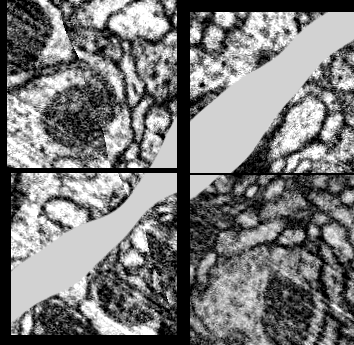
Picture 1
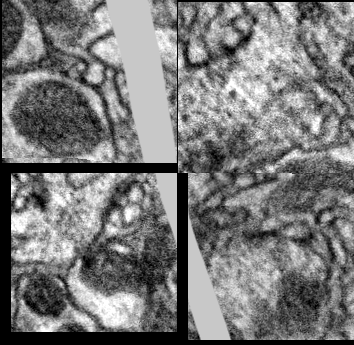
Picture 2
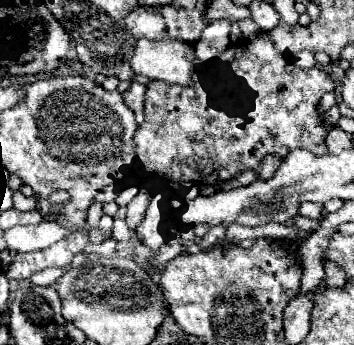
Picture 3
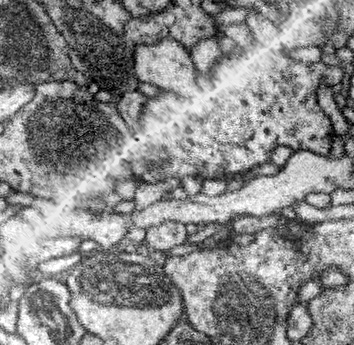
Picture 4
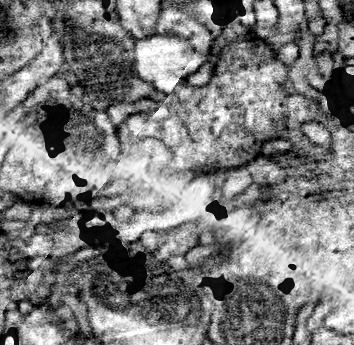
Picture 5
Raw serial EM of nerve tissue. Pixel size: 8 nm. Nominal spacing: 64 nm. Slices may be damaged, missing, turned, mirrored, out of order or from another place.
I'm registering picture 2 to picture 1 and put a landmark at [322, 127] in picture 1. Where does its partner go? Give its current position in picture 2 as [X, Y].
[313, 117]

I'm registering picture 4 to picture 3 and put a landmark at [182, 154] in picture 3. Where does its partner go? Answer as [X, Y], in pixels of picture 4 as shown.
[188, 147]

